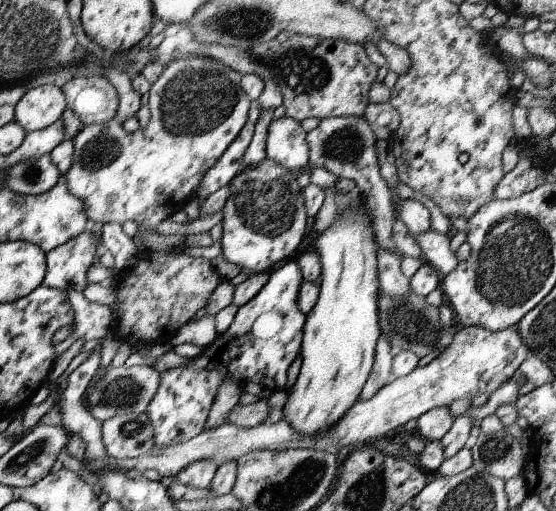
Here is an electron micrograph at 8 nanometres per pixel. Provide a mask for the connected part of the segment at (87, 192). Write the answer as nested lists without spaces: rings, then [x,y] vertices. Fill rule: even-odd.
[[[192,57],[174,59],[162,69],[148,91],[150,121],[144,129],[124,133],[118,121],[106,125],[88,125],[72,139],[72,165],[66,173],[68,191],[82,201],[88,223],[126,223],[134,221],[144,229],[154,229],[174,213],[182,211],[190,195],[196,195],[200,179],[212,169],[228,145],[236,139],[248,121],[250,101],[240,87],[242,75],[230,71],[222,63]]]

